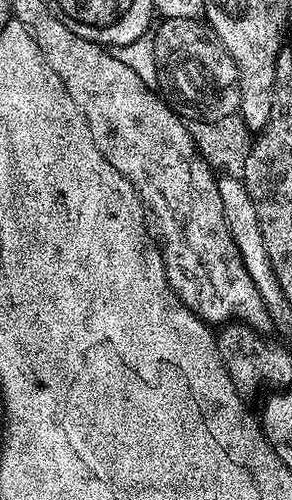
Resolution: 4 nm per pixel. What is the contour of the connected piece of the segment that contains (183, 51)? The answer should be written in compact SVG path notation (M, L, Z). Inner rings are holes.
M169 17L158 25L154 30L155 85L162 100L191 123L213 122L238 113L241 87L237 63L213 39L208 26L194 17Z

